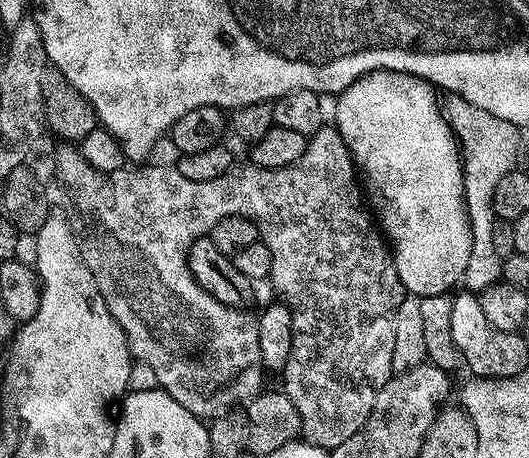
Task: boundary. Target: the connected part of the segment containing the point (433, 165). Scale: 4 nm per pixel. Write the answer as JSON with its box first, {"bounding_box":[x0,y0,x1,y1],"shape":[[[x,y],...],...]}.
{"bounding_box":[332,72,471,298],"shape":[[[369,72],[351,82],[351,86],[337,96],[332,123],[339,130],[343,142],[347,142],[353,163],[363,177],[367,200],[376,223],[391,241],[393,271],[399,274],[399,282],[406,293],[418,298],[448,293],[449,287],[464,277],[471,234],[469,215],[465,209],[461,154],[457,137],[445,120],[438,89],[423,78],[406,72]]]}

